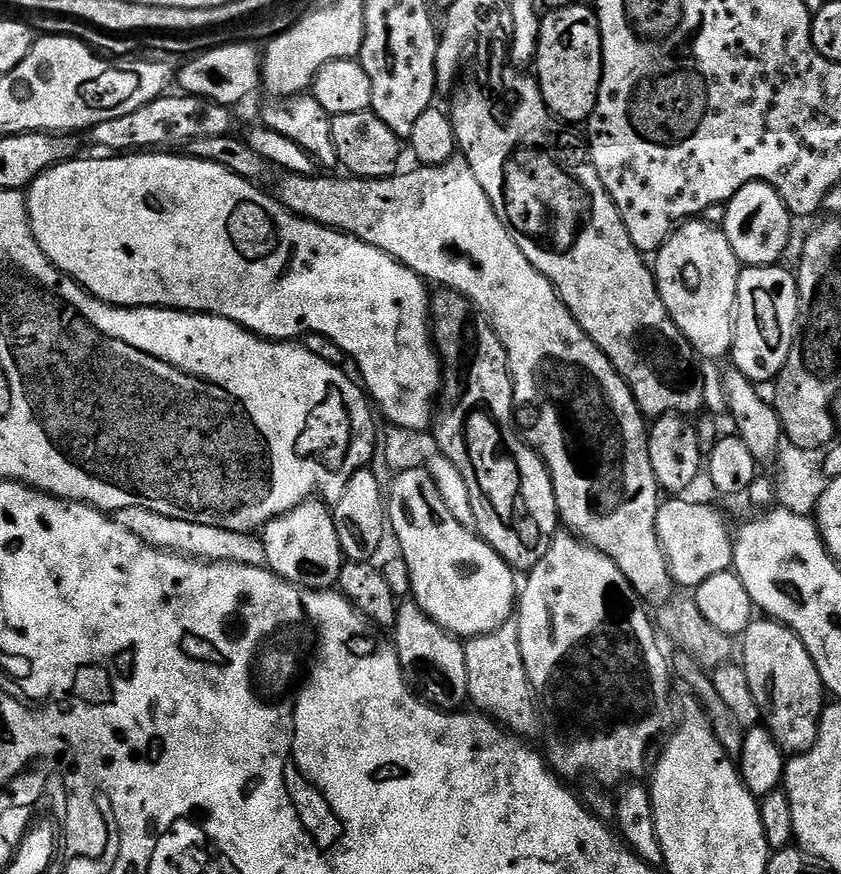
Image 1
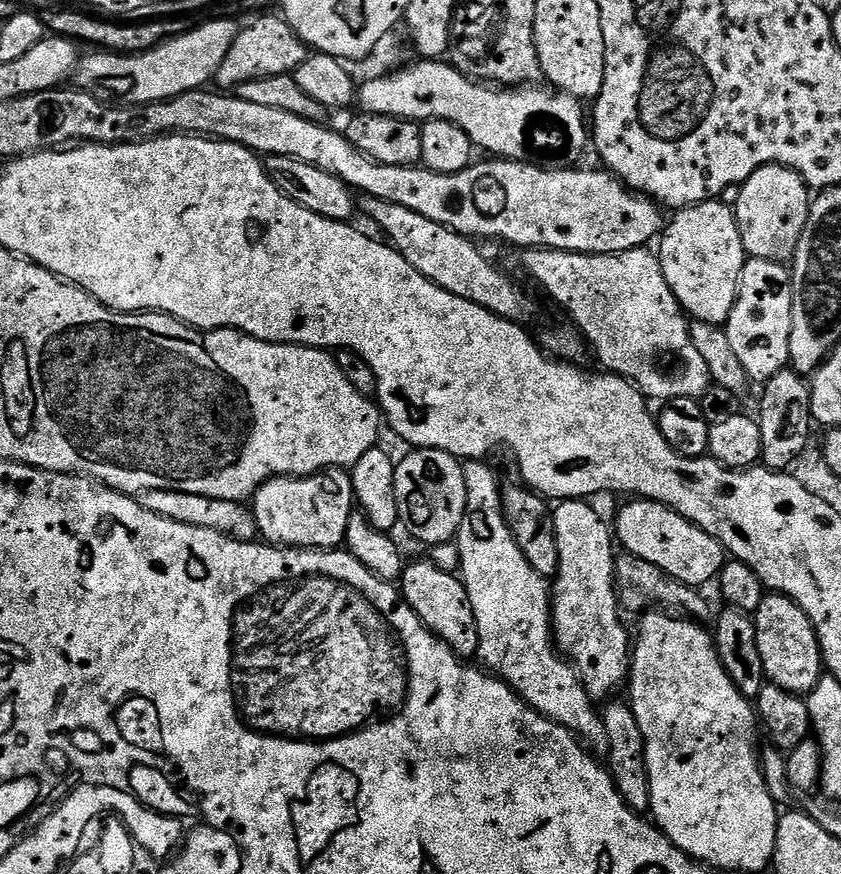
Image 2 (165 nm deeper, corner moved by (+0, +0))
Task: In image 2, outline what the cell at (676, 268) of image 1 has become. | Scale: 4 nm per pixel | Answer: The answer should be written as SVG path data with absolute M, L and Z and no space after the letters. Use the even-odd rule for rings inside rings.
M715 199L681 208L673 216L676 217L669 224L667 221L658 240L662 274L689 317L703 324L725 325L736 305L740 275L746 263L736 213Z

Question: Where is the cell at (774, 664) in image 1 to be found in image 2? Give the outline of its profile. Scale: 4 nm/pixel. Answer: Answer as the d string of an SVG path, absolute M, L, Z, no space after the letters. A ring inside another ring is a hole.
M779 594L765 595L754 613L758 654L762 654L762 666L767 683L782 686L782 690L807 694L821 678L824 658L820 654L820 643L810 618L791 600Z

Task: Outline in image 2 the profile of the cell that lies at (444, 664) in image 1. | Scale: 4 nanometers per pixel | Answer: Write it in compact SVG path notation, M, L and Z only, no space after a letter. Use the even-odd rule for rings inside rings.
M420 560L417 564L405 563L404 572L398 581L399 591L402 598L414 610L414 614L428 627L429 632L440 639L443 644L449 644L452 651L461 658L472 658L478 653L478 622L474 618L474 606L470 606L470 594L466 594L466 586L459 575L447 572L444 568L439 568L436 564L431 564L428 560Z

